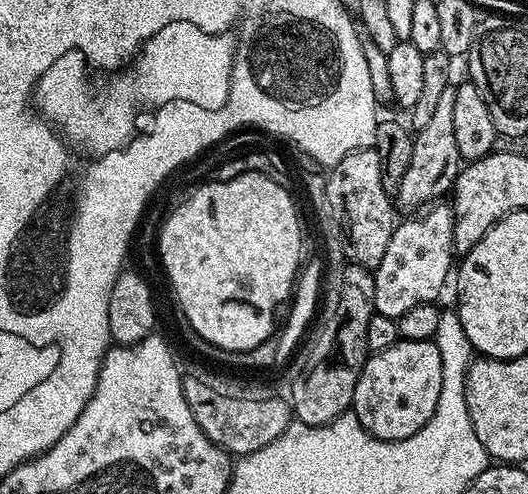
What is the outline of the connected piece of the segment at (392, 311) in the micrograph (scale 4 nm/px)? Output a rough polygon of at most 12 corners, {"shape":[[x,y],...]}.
{"shape":[[452,205],[398,221],[375,311],[437,302],[455,266]]}

